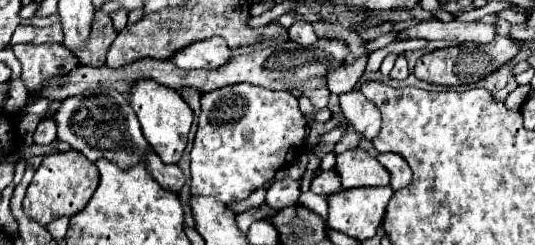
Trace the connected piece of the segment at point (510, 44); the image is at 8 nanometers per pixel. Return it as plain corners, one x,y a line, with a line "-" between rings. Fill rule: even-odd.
496,36
492,42
488,44
474,44
474,42
464,42
460,46
452,46
452,48
442,48
442,50
434,50
424,54
422,58
418,58
416,66
414,66
414,76
418,80
424,82
432,82
432,84
442,84
442,86
458,86
458,84
474,84
478,80
482,80
484,76
492,74
496,68
500,68
502,64
506,64
516,52
518,52
518,44
514,38
510,36

